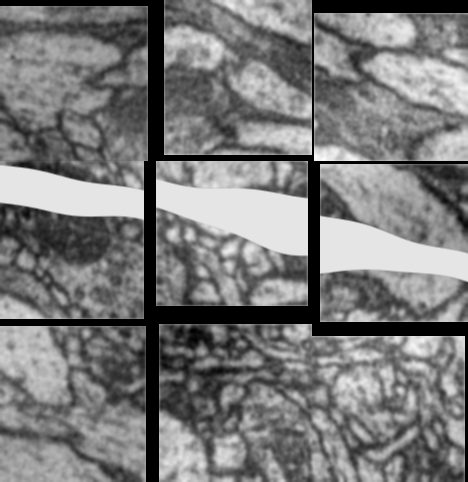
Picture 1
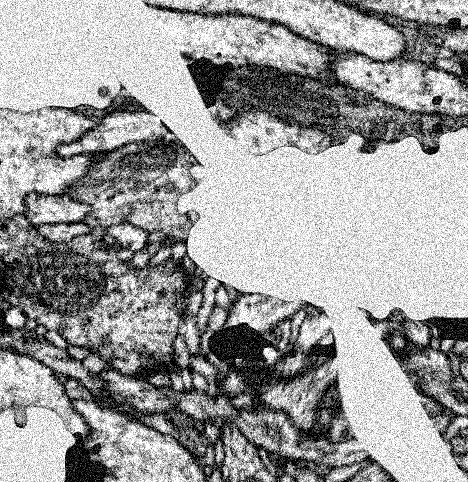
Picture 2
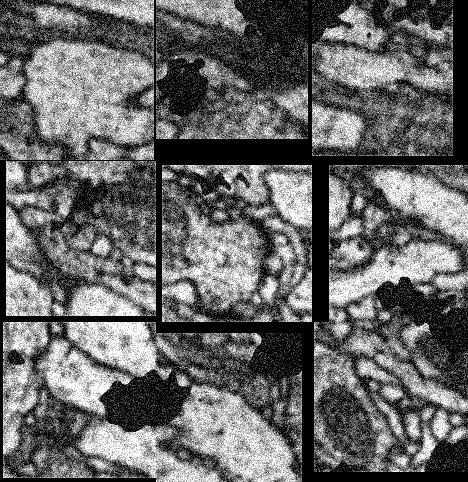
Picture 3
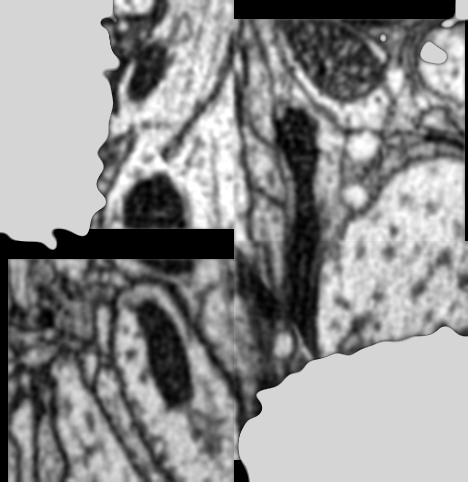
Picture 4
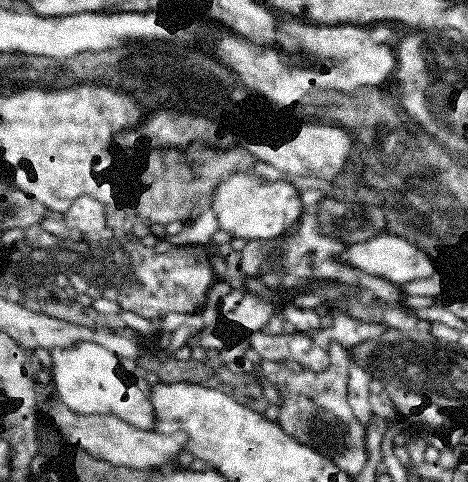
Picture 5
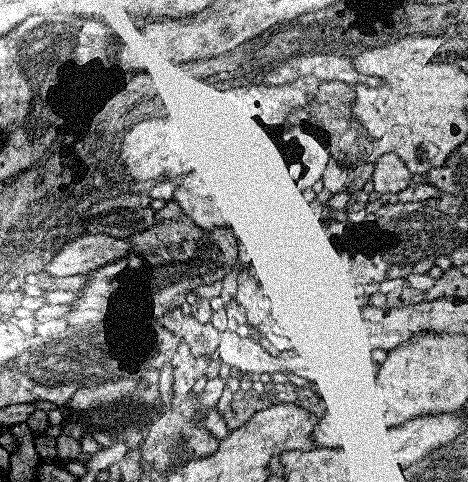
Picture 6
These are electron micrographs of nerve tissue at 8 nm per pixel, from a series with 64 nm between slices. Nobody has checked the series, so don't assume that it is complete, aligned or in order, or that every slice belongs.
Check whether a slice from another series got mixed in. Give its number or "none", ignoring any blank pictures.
4

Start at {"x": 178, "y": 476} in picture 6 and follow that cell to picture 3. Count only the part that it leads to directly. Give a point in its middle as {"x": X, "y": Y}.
{"x": 210, "y": 417}

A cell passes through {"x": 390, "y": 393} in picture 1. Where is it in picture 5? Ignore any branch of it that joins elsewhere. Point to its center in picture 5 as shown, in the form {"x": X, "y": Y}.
{"x": 444, "y": 333}

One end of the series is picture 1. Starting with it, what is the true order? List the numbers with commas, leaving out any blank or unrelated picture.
1, 2, 3, 5, 6

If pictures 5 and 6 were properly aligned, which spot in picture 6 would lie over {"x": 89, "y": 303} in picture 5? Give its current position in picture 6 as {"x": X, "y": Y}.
{"x": 418, "y": 285}

